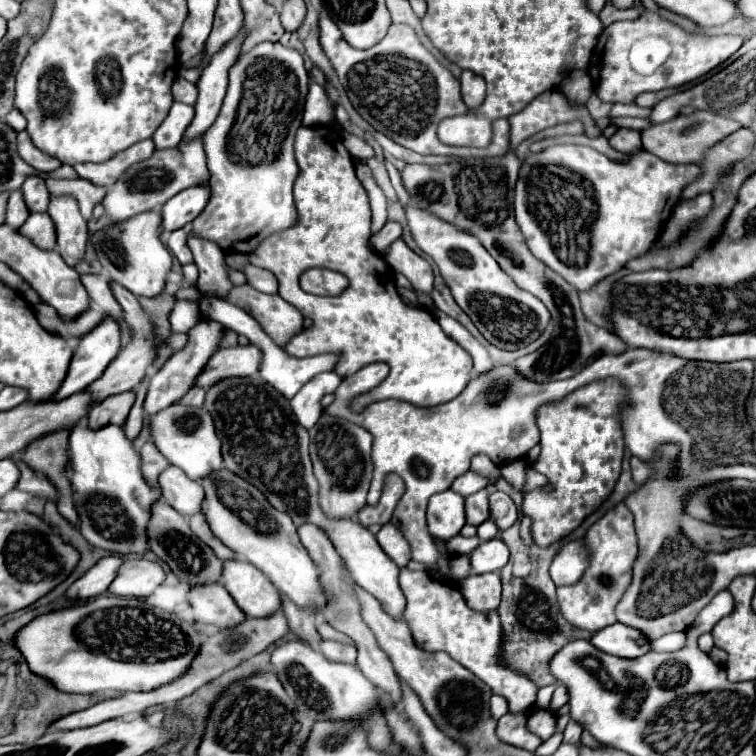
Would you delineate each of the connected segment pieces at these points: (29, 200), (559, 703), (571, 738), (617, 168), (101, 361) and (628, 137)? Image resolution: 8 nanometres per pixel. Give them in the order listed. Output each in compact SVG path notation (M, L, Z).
M30 176L22 184L22 194L26 200L26 206L30 212L46 212L46 206L50 202L50 194L46 190L46 182L38 176Z
M558 684L554 690L554 696L552 696L552 710L562 708L566 702L568 702L568 690L566 690L566 686Z
M570 720L566 730L564 730L564 742L568 742L568 744L570 742L580 742L580 734L582 734L582 728L578 726L578 722Z
M552 146L530 154L516 182L516 222L532 254L562 274L576 290L590 290L602 278L622 270L628 260L644 256L660 228L680 202L682 190L702 170L676 166L640 150L624 162L614 162L588 146Z
M106 316L104 322L100 322L100 326L96 326L94 330L90 330L86 336L80 338L80 344L78 344L78 348L74 352L72 362L70 362L68 376L62 382L60 390L56 392L56 400L64 400L64 398L68 398L68 396L72 396L76 392L86 390L94 380L98 380L104 374L106 366L116 358L120 348L122 348L122 328L114 318Z
M620 128L612 138L610 138L610 146L618 152L624 154L632 154L636 150L642 148L640 142L640 132L638 130L630 130L630 128Z

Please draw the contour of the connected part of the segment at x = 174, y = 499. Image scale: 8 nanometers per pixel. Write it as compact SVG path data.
M168 466L160 476L158 484L162 486L162 498L168 506L178 510L184 516L198 514L204 502L204 490L198 482L186 478L178 466Z

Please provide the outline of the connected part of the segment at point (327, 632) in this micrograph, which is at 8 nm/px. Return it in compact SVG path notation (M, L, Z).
M324 622L323 624L321 624L318 628L318 632L323 639L338 640L343 644L354 645L354 642L350 638L348 638L348 636L341 632L338 632L337 630L332 628L328 623Z

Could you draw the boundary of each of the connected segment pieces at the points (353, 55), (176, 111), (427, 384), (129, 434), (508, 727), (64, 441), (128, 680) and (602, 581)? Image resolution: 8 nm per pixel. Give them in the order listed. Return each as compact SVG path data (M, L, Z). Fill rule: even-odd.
M320 12L320 46L330 58L330 64L336 70L340 84L346 88L346 94L356 112L366 122L370 122L370 126L378 128L400 146L418 154L442 154L462 158L492 158L502 156L510 150L508 120L496 120L492 124L494 140L488 148L454 148L438 140L438 124L448 116L466 114L466 106L460 98L460 82L422 46L410 26L392 24L378 46L368 50L356 50L342 38L338 26L330 20L330 16L326 12Z
M174 102L170 108L170 114L166 116L166 120L158 126L152 136L156 150L164 150L164 148L174 148L178 146L184 128L190 124L190 120L194 117L194 107L181 102Z
M300 126L296 134L296 162L300 166L298 178L294 182L294 202L298 210L298 224L268 236L252 254L248 254L250 262L254 266L270 270L280 284L278 294L294 304L306 318L312 318L314 324L306 328L304 332L296 334L290 342L286 342L284 352L294 358L308 358L316 354L336 352L340 354L340 362L336 366L336 374L350 376L358 368L372 364L372 362L386 362L390 366L390 376L372 392L362 394L360 398L354 398L354 410L362 410L374 400L406 400L410 404L418 406L436 406L450 402L456 398L472 380L472 356L456 344L450 336L444 334L436 318L416 306L408 306L400 300L394 284L394 272L388 270L388 264L382 256L372 252L368 248L368 238L372 234L372 212L368 194L362 188L360 180L354 172L354 162L348 150L342 144L342 130L334 126ZM308 268L328 268L342 272L350 280L350 288L346 288L340 296L324 298L324 296L312 296L302 292L298 286L298 276L306 272Z
M138 386L134 392L138 396L136 396L136 402L134 402L134 406L132 406L130 414L128 414L126 424L124 424L124 434L132 442L138 438L138 434L142 430L142 424L144 424L144 408L142 408L142 404L144 404L144 396L146 396L146 386Z
M528 712L522 714L506 714L498 720L498 738L504 744L512 744L524 750L534 752L534 748L538 748L542 744L542 740L536 734L530 734L526 728L526 720L528 720Z
M58 430L52 432L50 436L42 436L34 442L28 444L26 452L24 452L24 462L28 462L28 466L32 466L36 472L46 474L54 486L58 488L58 512L72 524L78 524L78 514L74 510L72 504L72 488L70 488L70 478L66 478L64 466L66 466L66 458L68 458L68 434L70 430Z
M96 596L30 620L14 634L14 646L26 658L30 672L46 678L60 692L144 692L184 674L198 652L198 634L194 620L152 608L142 600Z
M616 504L600 520L596 520L586 534L586 542L592 550L592 562L580 582L572 586L558 586L558 604L570 624L588 632L598 632L616 622L614 608L632 582L632 564L638 556L634 516L626 504Z

